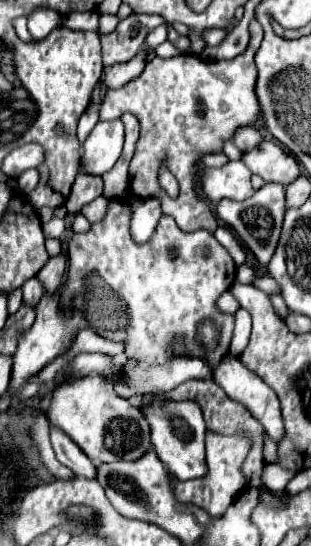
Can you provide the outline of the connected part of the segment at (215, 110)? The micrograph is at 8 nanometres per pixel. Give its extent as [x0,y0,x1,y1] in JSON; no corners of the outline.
[100,20,262,232]

